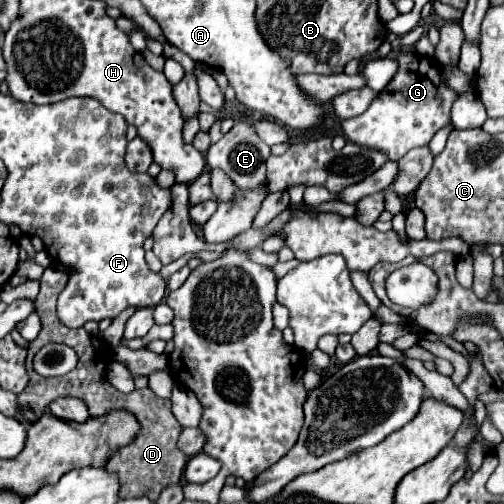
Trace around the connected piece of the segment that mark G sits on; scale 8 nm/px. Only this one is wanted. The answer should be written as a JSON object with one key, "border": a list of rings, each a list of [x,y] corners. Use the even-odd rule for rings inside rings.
{"border":[[[414,48],[400,50],[394,60],[398,62],[398,70],[390,84],[372,100],[364,114],[340,124],[352,144],[382,150],[390,160],[400,160],[408,150],[428,146],[440,128],[452,124],[450,110],[460,94],[448,86],[438,60],[420,56]]]}

